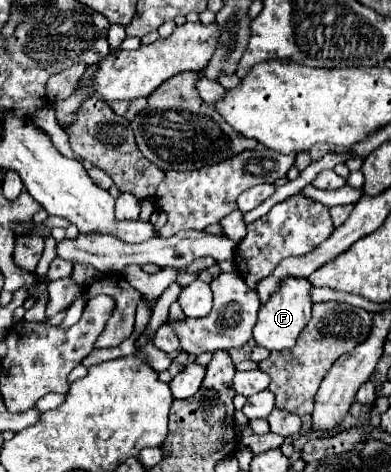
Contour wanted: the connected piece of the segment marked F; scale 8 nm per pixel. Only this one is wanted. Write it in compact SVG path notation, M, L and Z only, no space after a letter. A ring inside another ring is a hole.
M287 277L287 281L281 285L281 289L271 295L267 305L263 305L259 309L257 325L253 329L253 339L257 345L261 345L269 351L281 351L281 349L291 349L297 343L301 331L305 329L305 325L311 317L313 303L309 297L309 289L311 289L311 283L307 279Z

